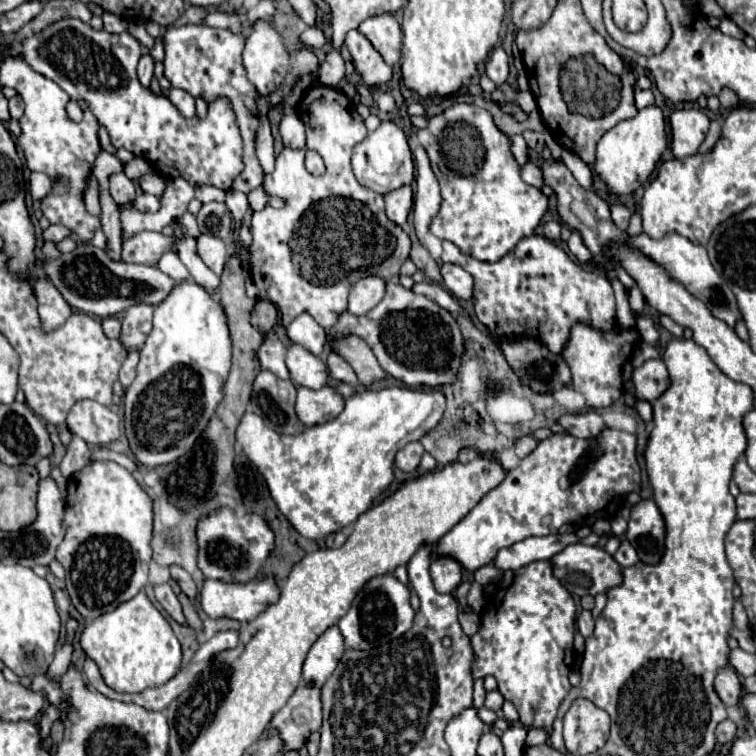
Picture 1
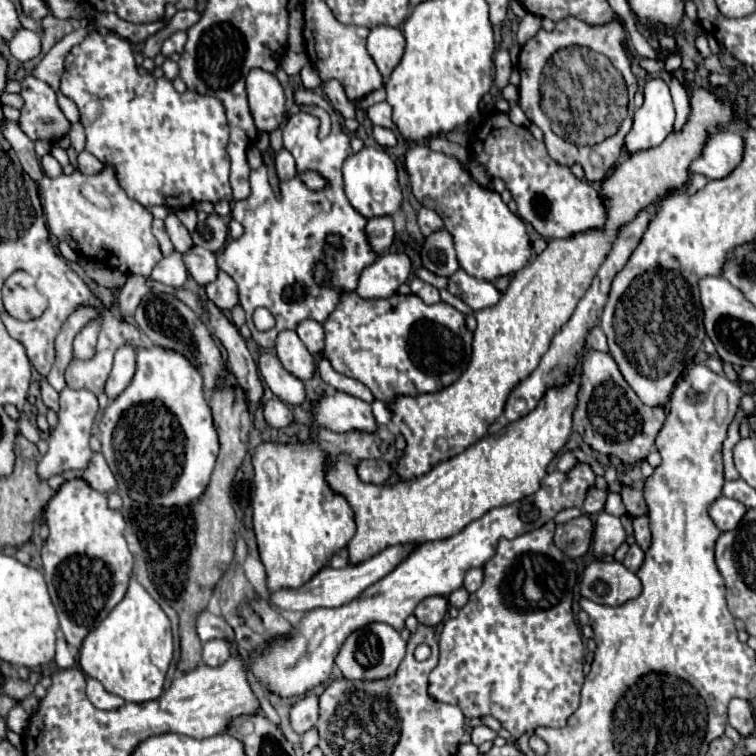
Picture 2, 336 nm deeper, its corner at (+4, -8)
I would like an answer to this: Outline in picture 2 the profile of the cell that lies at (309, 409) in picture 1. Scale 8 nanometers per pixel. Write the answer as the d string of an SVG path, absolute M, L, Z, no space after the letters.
M346 392L324 394L318 402L314 402L316 424L324 426L332 432L348 432L348 430L362 430L362 432L376 432L378 422L372 414L372 406L356 396Z

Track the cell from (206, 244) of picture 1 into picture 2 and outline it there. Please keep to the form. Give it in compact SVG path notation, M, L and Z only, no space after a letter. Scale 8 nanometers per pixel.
M222 270L214 282L206 284L204 292L206 292L208 300L212 300L220 310L232 310L240 302L236 282Z

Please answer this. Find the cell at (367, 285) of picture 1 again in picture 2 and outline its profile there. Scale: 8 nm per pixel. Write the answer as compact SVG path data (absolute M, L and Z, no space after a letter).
M382 254L380 258L376 258L374 264L364 268L356 294L362 298L388 298L398 290L400 284L408 280L408 276L410 276L410 258L406 254Z

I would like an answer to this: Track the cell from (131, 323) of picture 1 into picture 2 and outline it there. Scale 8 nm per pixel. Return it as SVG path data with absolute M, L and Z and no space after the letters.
M122 346L114 356L114 366L106 380L104 392L108 400L114 400L130 384L134 370L136 370L136 352L130 346Z

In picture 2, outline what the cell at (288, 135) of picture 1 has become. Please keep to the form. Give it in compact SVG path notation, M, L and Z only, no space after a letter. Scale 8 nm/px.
M280 150L276 154L276 172L278 172L280 182L290 180L290 178L296 176L296 164L294 164L294 158L288 150Z

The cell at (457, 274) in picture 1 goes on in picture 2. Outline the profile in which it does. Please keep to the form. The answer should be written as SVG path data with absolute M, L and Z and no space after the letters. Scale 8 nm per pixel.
M462 268L450 276L448 290L462 302L466 302L472 312L492 308L500 300L500 290L492 282L472 278Z

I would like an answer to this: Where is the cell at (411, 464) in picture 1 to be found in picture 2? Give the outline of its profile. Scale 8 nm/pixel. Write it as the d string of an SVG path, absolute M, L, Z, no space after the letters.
M360 460L356 470L360 480L370 484L384 484L392 476L392 468L384 460Z

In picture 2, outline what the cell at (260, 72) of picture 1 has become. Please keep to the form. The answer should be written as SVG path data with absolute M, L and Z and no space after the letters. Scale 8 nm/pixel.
M260 68L250 70L246 78L246 94L254 124L260 132L274 132L284 120L284 90L274 74Z

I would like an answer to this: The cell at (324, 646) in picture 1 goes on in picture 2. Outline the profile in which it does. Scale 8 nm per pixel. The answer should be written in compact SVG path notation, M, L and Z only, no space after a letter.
M308 696L298 700L292 706L290 712L290 722L296 734L304 734L306 730L310 730L318 720L318 698L316 696Z

